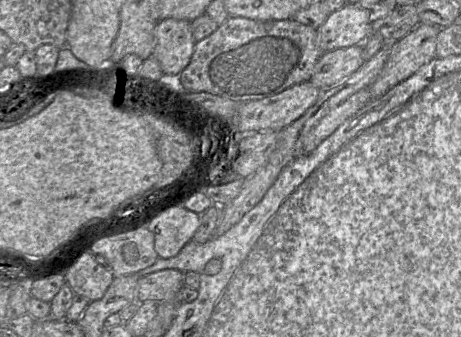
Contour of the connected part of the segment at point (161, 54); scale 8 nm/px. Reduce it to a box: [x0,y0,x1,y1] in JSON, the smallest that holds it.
[154,18,196,75]

